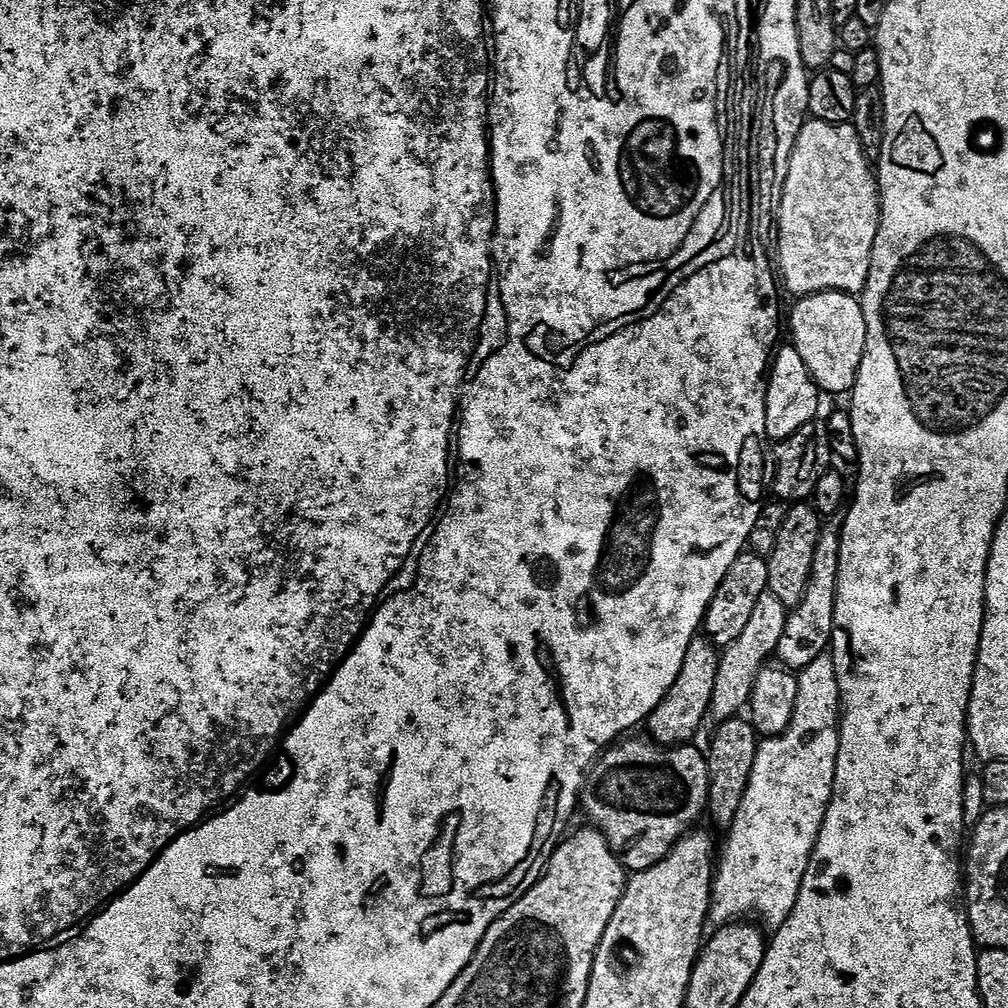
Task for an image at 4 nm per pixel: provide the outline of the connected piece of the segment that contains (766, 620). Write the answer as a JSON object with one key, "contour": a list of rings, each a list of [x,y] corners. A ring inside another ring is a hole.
{"contour":[[[764,592],[762,598],[754,605],[750,623],[742,635],[738,637],[729,648],[723,649],[718,666],[718,678],[714,681],[714,694],[710,716],[713,721],[733,719],[737,714],[749,707],[754,690],[754,682],[761,669],[775,657],[778,638],[782,638],[782,630],[786,630],[789,609],[773,592]],[[769,659],[769,660],[768,660]]]}

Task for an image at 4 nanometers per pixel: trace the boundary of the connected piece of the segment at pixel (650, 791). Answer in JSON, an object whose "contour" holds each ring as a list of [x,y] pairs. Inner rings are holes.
{"contour":[[[624,738],[612,745],[588,770],[584,787],[580,790],[579,807],[588,811],[593,825],[608,839],[614,855],[620,858],[629,873],[641,872],[666,858],[683,836],[697,827],[696,819],[705,815],[708,807],[708,758],[696,746],[657,744],[651,739]]]}

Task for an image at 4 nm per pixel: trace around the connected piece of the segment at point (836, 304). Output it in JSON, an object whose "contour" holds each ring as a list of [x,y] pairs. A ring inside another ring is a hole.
{"contour":[[[826,291],[801,297],[790,314],[790,332],[792,346],[798,350],[802,360],[810,370],[812,380],[823,393],[851,393],[856,384],[856,376],[860,372],[861,360],[866,346],[866,318],[863,303],[851,293]]]}

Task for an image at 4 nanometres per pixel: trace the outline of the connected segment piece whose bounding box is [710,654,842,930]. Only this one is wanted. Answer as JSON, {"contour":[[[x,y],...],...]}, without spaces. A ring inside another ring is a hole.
{"contour":[[[828,654],[814,658],[814,662],[810,662],[810,666],[803,668],[798,675],[798,706],[794,706],[794,718],[780,736],[769,736],[759,741],[746,794],[742,794],[738,814],[732,827],[727,829],[728,845],[721,856],[719,853],[712,881],[710,920],[713,925],[730,924],[737,918],[755,918],[765,929],[781,928],[794,910],[808,860],[818,842],[836,781],[842,715],[840,687],[836,667]]]}

